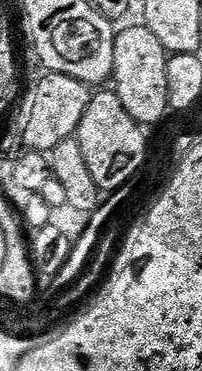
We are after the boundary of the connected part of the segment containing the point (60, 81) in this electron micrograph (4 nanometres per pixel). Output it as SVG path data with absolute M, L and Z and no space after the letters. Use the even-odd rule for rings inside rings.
M46 72L44 76L39 78L30 89L28 86L24 90L23 96L19 101L19 106L21 105L21 141L26 145L24 148L37 153L48 154L56 145L63 143L63 139L76 134L79 123L89 106L91 89L90 86L85 85L79 79L71 79L71 75Z

